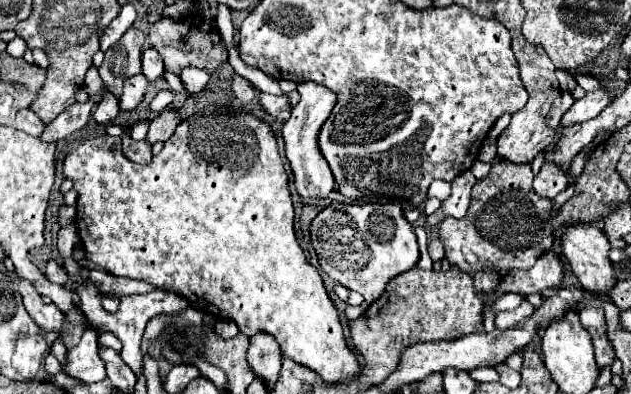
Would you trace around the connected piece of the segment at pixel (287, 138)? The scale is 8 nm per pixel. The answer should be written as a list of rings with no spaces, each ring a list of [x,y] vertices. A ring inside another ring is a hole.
[[[313,81],[299,83],[297,85],[297,91],[299,91],[299,97],[301,99],[291,109],[291,117],[283,125],[281,133],[283,133],[283,141],[285,141],[287,159],[291,163],[293,175],[295,175],[297,193],[301,195],[303,203],[309,203],[311,199],[327,197],[329,191],[335,187],[335,181],[333,181],[333,173],[329,169],[329,163],[325,161],[325,157],[321,157],[321,149],[317,145],[317,137],[319,137],[321,125],[327,121],[331,109],[335,107],[335,93],[329,91],[325,85],[319,85],[319,83],[313,83]]]

